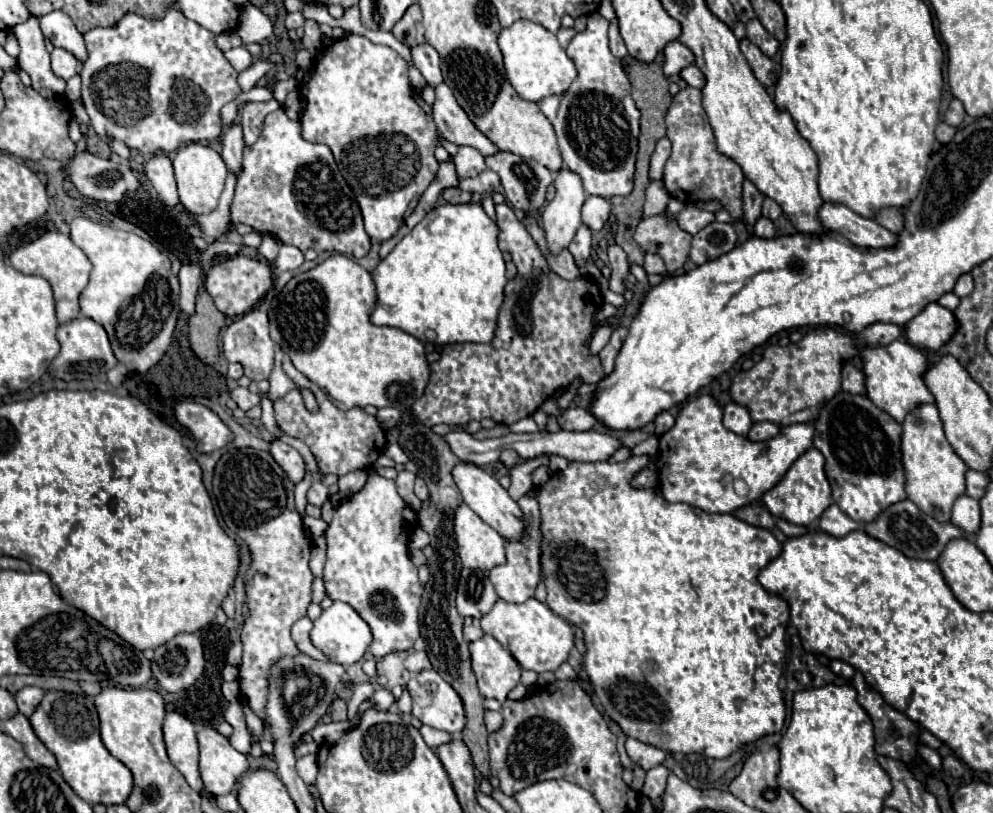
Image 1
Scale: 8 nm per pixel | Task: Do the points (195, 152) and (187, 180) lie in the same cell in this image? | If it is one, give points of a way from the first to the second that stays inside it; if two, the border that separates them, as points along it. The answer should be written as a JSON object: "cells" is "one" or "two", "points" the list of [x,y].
{"cells":"one","points":[[190,164]]}

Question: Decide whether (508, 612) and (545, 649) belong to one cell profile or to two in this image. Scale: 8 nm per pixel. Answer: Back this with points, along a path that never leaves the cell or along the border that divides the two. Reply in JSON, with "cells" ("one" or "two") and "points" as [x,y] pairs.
{"cells":"one","points":[[528,632]]}

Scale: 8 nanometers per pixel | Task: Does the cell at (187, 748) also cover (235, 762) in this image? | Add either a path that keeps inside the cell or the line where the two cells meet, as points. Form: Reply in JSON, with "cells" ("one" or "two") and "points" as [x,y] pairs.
{"cells":"two","points":[[198,729],[197,742],[199,745],[199,772],[203,783],[203,789],[201,793]]}

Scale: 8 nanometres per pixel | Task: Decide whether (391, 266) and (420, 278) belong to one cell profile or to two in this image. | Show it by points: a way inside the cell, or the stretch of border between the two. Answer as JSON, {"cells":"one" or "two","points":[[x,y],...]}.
{"cells":"one","points":[[404,276]]}

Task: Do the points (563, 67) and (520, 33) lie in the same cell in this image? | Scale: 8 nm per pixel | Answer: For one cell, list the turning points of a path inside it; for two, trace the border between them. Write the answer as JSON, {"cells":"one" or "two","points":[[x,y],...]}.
{"cells":"one","points":[[561,67]]}

